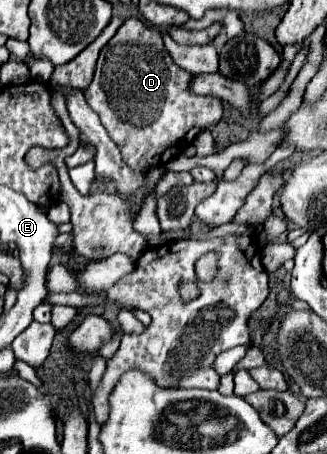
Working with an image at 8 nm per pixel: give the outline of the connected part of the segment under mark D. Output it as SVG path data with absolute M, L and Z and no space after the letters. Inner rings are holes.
M128 18L118 28L114 38L102 48L98 64L96 64L94 80L86 88L86 102L100 116L102 126L108 130L110 138L120 148L122 160L134 172L150 170L150 166L166 166L174 156L180 156L186 150L186 146L192 144L200 128L208 128L220 120L222 116L220 100L214 96L192 94L188 90L190 80L192 80L192 74L186 70L180 70L168 56L162 42L162 32L154 26L144 24L138 18Z

